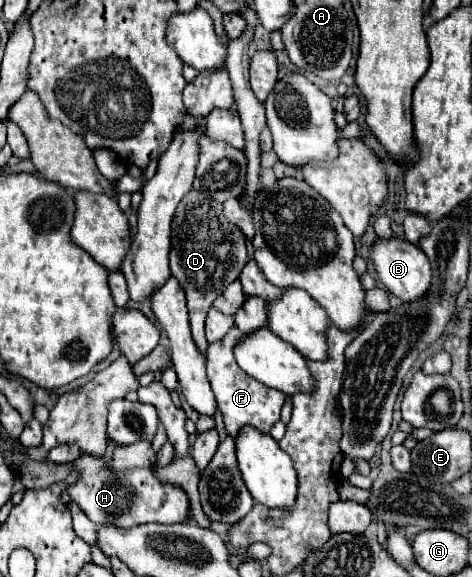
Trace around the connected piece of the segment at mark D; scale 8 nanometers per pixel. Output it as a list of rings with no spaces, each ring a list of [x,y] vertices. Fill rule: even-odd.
[[[190,191],[176,209],[172,221],[172,249],[170,249],[170,269],[174,277],[182,283],[188,299],[190,329],[198,351],[204,355],[208,341],[204,337],[204,319],[212,301],[232,283],[242,267],[246,265],[246,245],[244,235],[238,227],[230,225],[222,215],[222,203],[208,199],[202,191]]]

